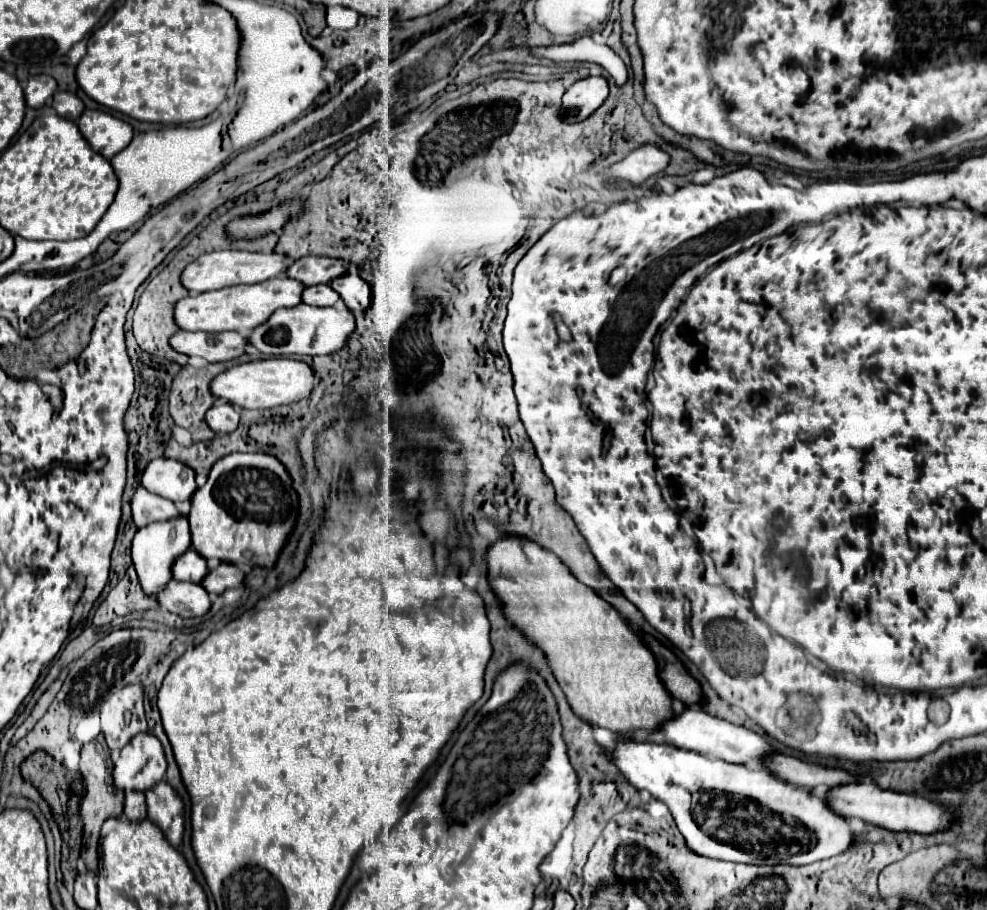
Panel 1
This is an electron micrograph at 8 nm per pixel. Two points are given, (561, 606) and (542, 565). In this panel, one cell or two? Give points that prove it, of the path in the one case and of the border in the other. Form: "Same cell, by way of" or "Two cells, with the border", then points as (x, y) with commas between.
Same cell, by way of (551, 586)

